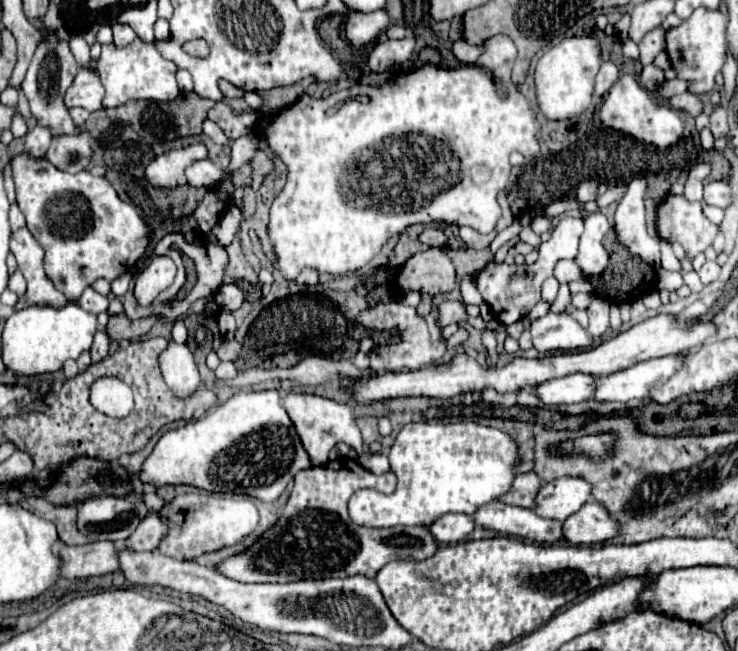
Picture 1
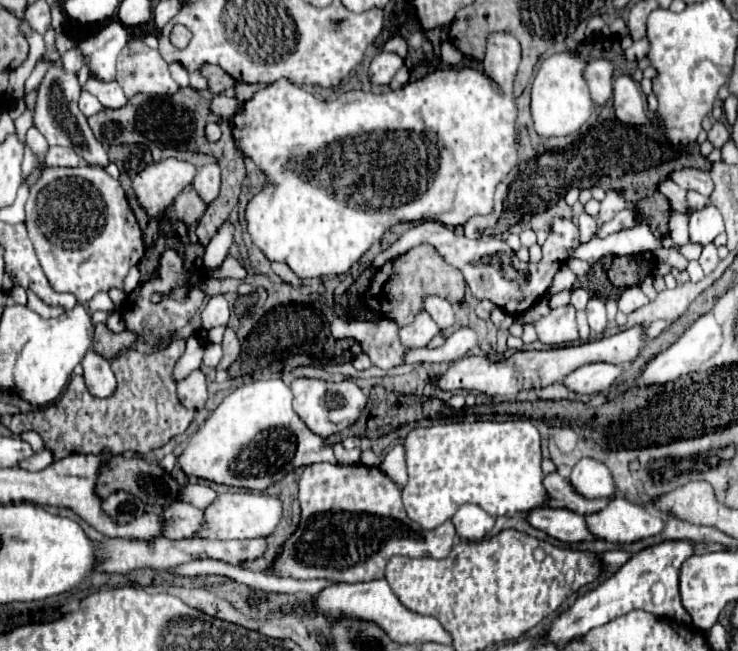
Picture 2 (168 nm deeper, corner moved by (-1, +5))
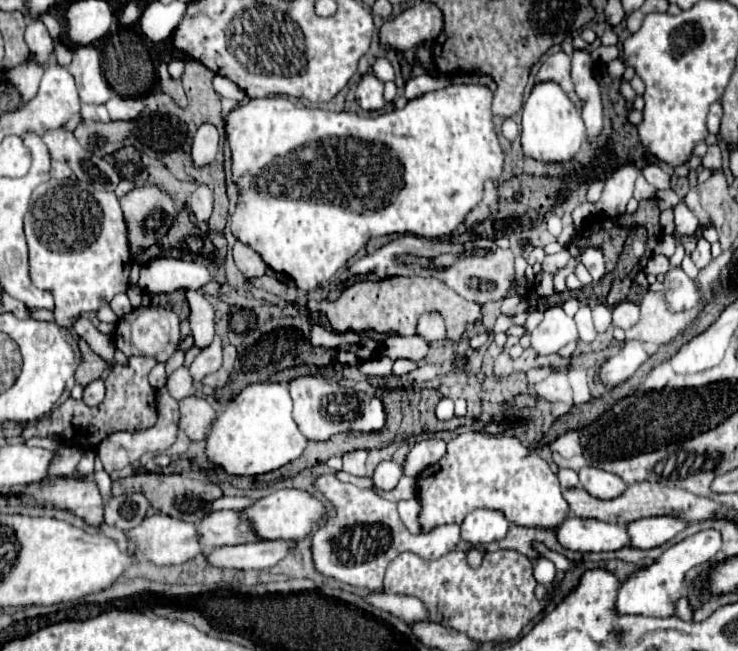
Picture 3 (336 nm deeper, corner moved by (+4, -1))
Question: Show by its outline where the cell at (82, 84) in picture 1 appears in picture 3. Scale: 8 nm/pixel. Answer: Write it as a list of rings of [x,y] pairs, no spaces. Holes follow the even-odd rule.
[[[117,93],[105,103],[109,115],[113,121],[133,121],[141,117],[143,111],[143,101],[141,99],[125,99],[119,97]]]

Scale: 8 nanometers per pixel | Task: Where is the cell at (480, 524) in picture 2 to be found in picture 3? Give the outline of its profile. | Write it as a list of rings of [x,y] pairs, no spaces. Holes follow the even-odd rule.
[[[475,509],[469,513],[461,525],[461,539],[469,541],[471,545],[491,543],[503,539],[509,531],[511,523],[505,519],[501,511],[493,509]]]

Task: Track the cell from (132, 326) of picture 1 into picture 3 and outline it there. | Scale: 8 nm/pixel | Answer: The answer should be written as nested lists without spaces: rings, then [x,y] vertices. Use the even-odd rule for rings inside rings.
[[[79,339],[77,343],[79,343],[79,351],[81,351],[81,363],[79,363],[77,371],[75,371],[75,381],[77,381],[81,387],[85,387],[85,385],[89,385],[91,381],[95,381],[95,379],[101,377],[101,373],[103,373],[105,367],[107,367],[107,363],[105,363],[99,355],[95,355],[95,353],[91,351],[91,347],[87,347],[87,343],[85,343],[83,339]]]

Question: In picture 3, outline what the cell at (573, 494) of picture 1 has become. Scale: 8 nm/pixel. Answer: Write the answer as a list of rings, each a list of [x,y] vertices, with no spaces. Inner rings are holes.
[[[583,467],[579,471],[579,479],[583,489],[599,499],[615,499],[627,487],[627,483],[619,475],[597,469],[597,467]]]

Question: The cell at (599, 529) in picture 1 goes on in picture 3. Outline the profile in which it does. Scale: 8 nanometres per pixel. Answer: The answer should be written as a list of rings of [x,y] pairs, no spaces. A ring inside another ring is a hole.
[[[647,517],[633,521],[627,531],[631,537],[631,545],[637,549],[653,549],[667,541],[671,541],[677,533],[681,533],[689,523],[677,517]]]

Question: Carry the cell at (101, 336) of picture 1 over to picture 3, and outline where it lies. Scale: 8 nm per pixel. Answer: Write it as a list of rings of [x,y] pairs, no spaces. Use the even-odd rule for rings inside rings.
[[[97,379],[97,381],[93,381],[93,383],[89,383],[89,385],[85,387],[83,401],[85,401],[89,407],[99,405],[99,403],[103,401],[103,397],[105,397],[105,385],[103,385],[101,379]]]

